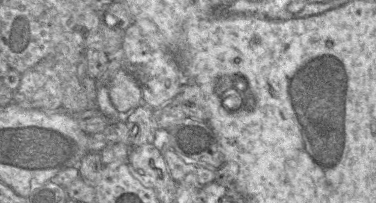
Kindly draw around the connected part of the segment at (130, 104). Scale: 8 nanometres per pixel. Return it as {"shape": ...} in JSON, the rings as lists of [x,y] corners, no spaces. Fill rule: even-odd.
{"shape":[[[118,70],[109,86],[111,103],[118,113],[132,111],[143,102],[142,91],[136,80],[125,70]]]}

